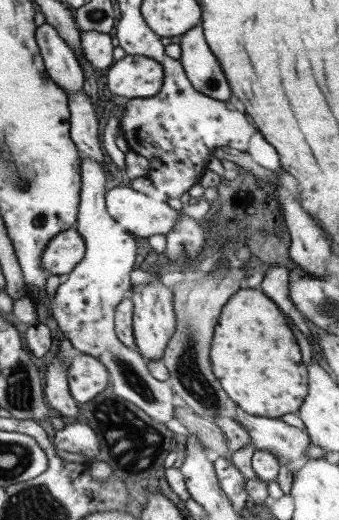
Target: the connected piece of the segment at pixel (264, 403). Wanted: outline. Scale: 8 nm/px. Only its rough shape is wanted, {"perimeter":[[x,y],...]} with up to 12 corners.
{"perimeter":[[261,289],[214,331],[212,371],[250,415],[296,414],[298,341]]}

